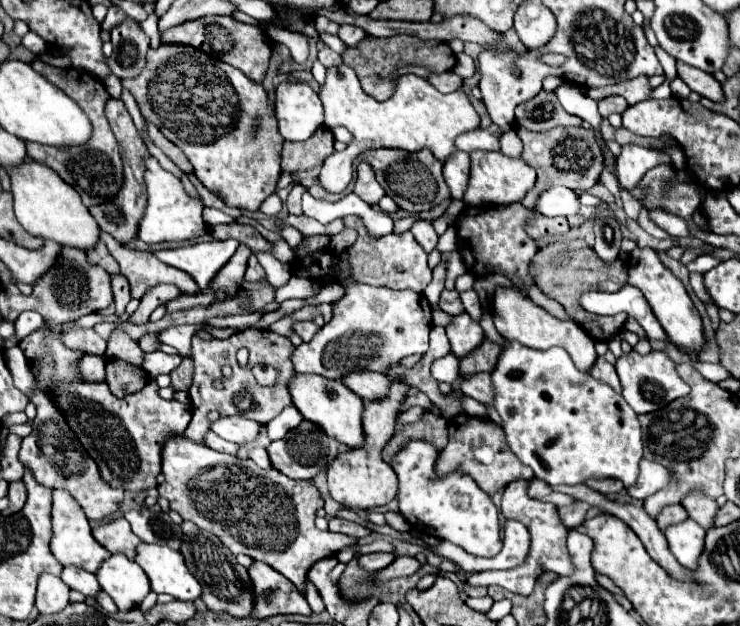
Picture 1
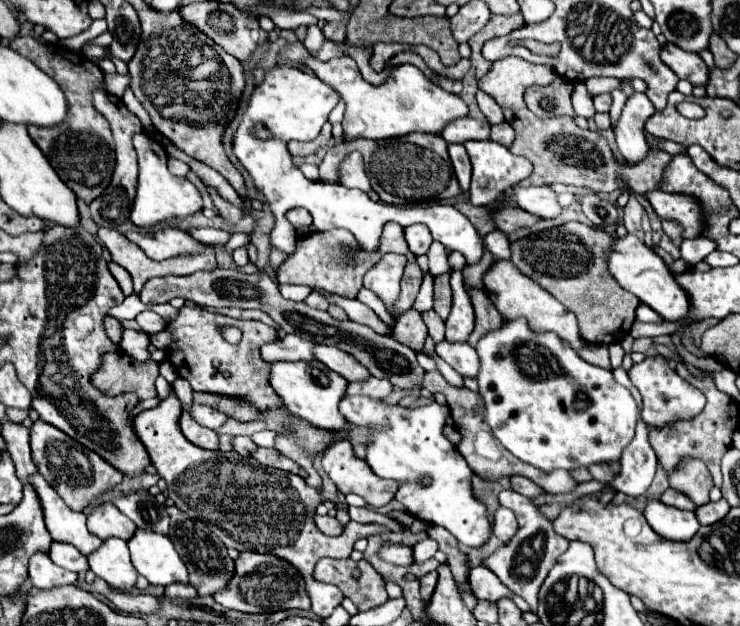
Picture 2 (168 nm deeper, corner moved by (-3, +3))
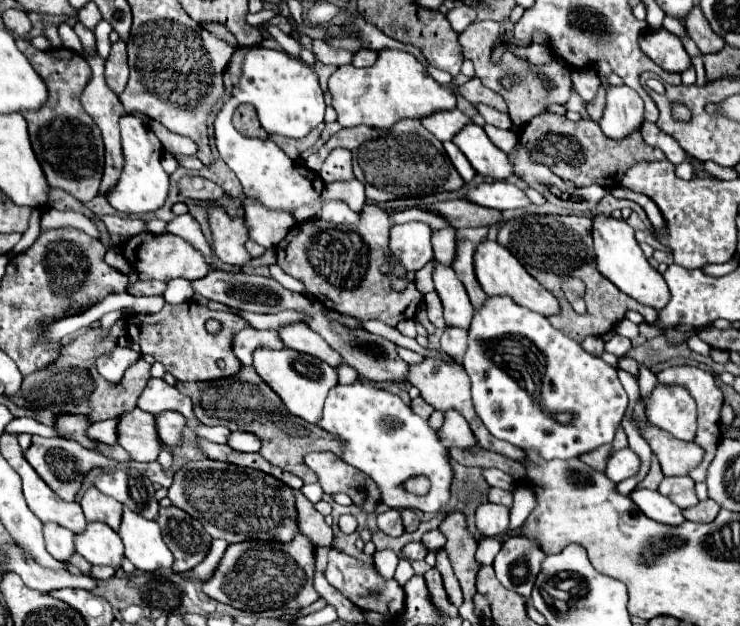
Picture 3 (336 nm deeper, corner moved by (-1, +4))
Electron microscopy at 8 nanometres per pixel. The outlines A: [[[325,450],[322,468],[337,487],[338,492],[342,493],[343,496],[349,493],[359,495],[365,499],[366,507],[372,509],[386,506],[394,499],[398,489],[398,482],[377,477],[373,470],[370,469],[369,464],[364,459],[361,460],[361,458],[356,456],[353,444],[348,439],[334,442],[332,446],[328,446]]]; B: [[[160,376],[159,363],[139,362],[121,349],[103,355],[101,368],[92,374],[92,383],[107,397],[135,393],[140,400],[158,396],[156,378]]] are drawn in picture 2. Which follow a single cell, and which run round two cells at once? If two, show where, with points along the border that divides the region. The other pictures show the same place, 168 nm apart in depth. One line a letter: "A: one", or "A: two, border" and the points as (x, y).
A: one
B: one

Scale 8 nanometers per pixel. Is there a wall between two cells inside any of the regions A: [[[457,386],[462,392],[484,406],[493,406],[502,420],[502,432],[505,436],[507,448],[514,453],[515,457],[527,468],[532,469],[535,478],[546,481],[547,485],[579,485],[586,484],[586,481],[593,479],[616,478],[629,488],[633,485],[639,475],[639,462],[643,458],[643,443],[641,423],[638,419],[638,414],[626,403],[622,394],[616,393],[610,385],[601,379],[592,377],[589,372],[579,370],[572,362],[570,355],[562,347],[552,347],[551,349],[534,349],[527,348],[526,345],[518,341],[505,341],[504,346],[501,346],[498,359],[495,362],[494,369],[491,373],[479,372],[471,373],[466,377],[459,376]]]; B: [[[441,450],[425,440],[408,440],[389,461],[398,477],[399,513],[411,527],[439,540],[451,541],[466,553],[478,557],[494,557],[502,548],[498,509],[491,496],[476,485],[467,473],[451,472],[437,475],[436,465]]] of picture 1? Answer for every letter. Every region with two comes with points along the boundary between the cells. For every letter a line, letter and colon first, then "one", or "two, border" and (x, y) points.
A: two, border (490, 373), (492, 389), (493, 405)
B: one

